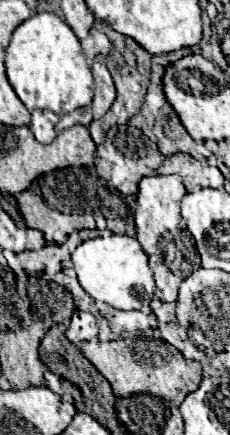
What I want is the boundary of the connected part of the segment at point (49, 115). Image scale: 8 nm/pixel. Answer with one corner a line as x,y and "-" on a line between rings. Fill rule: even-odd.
36,109
32,111
32,123
30,123
30,131
34,133
34,137
40,143
50,143
56,137
56,123
58,123
58,115
48,111
48,109

